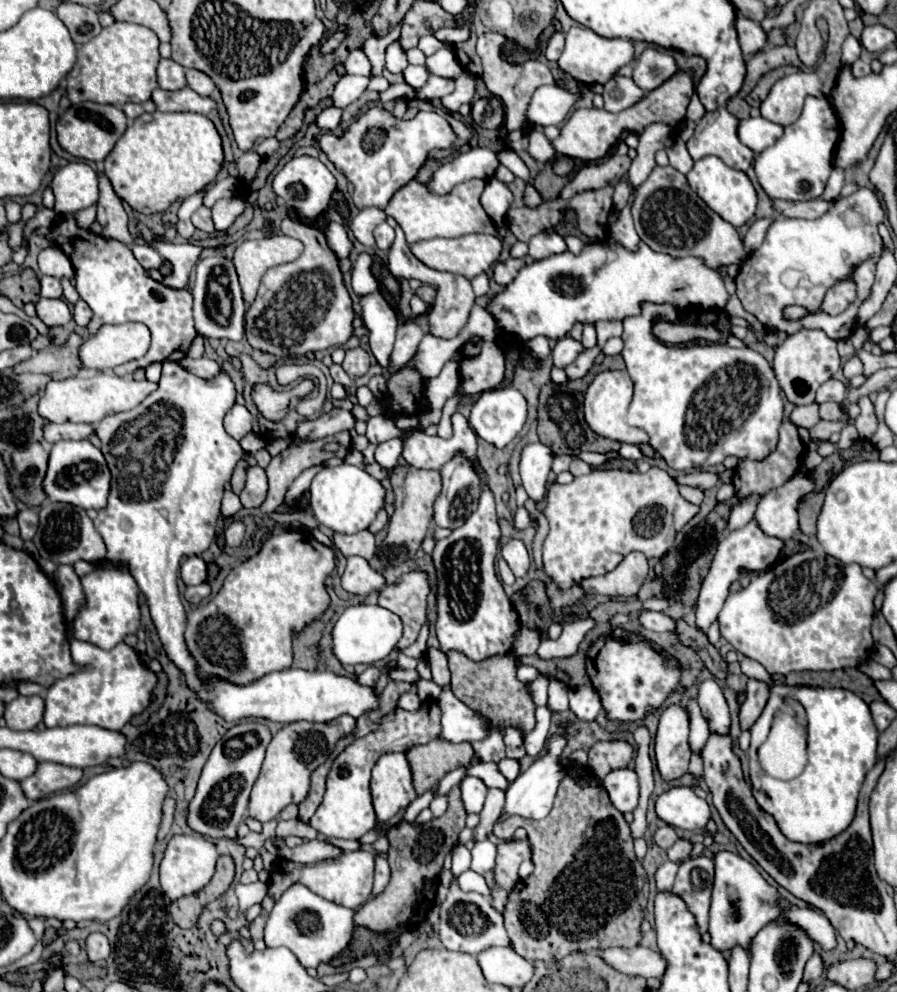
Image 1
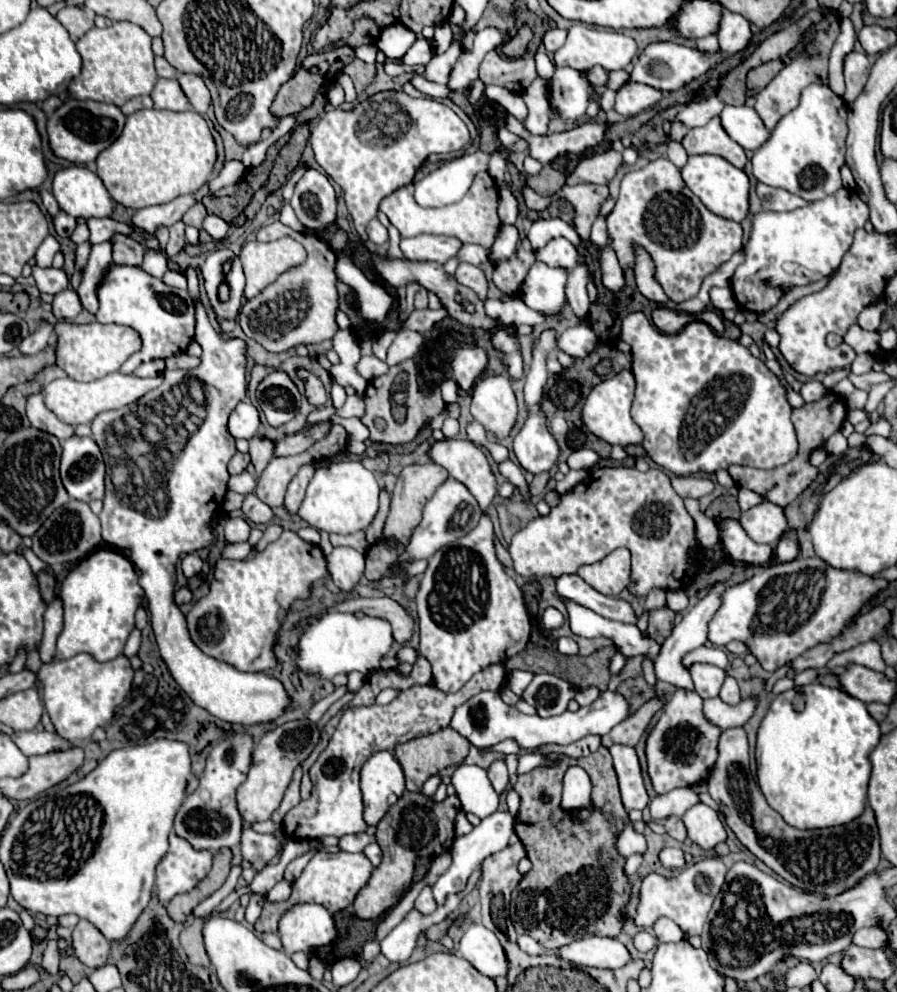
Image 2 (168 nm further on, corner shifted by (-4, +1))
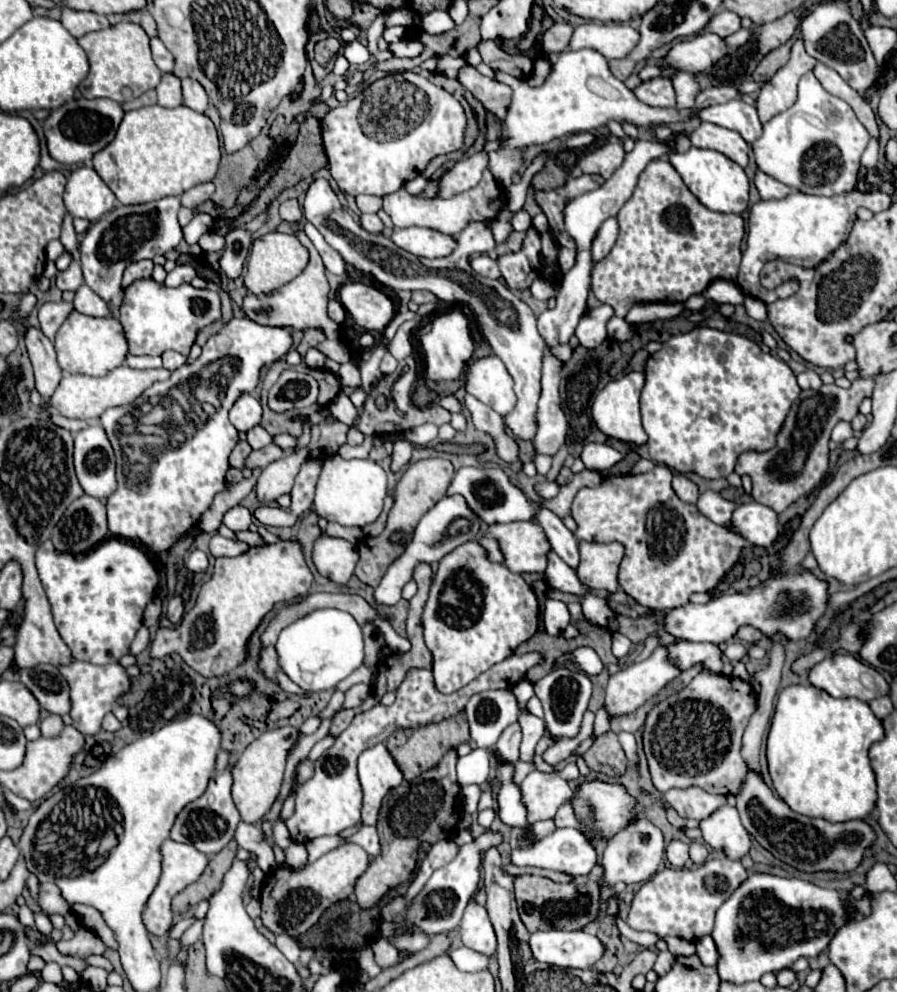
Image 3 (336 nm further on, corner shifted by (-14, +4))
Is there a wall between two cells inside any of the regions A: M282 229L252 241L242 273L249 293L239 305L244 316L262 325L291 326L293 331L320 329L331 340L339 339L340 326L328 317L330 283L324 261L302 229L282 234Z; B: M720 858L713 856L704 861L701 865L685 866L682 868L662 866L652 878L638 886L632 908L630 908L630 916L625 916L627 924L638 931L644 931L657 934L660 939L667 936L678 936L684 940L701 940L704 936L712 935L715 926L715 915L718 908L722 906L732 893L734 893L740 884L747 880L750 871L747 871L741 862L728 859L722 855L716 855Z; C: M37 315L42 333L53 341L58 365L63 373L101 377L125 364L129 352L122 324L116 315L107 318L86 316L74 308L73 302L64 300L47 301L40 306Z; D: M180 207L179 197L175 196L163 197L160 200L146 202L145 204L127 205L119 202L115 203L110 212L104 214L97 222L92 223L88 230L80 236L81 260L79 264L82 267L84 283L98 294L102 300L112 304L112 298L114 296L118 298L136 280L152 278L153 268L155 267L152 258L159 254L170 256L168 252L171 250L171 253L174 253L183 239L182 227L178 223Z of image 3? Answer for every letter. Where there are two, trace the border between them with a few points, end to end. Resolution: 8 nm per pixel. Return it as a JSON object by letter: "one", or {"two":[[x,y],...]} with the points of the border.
{"A":{"two":[[295,232],[308,253],[307,264],[296,275],[270,291],[260,294],[249,293]]},"B":"one","C":{"two":[[75,309],[59,326],[53,341]]},"D":{"two":[[151,261],[141,259],[123,271],[120,280],[123,290]]}}

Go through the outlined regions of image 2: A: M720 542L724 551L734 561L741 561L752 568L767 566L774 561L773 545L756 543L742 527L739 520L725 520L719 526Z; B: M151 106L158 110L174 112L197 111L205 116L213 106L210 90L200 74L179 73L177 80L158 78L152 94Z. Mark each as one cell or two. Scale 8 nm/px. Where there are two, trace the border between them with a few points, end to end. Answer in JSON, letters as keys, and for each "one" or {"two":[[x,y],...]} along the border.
{"A":"one","B":{"two":[[177,79],[179,86],[193,109]]}}

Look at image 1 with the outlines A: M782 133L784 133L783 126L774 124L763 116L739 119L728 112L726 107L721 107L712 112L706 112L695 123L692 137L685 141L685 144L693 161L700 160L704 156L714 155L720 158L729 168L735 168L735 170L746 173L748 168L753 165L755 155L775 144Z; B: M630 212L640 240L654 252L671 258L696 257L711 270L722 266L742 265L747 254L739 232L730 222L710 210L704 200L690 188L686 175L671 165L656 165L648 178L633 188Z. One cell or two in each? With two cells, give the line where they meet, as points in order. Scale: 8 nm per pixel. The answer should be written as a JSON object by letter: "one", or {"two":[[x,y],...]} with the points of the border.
{"A":{"two":[[739,119],[735,133],[754,155]]},"B":"one"}

